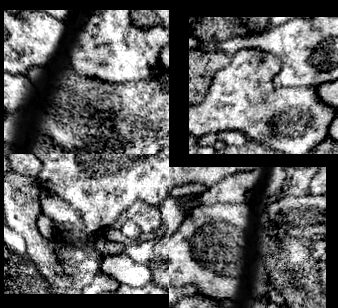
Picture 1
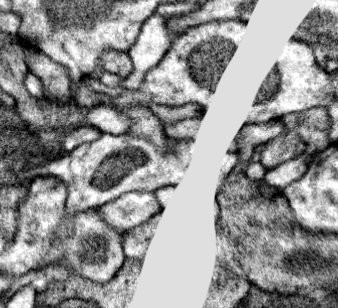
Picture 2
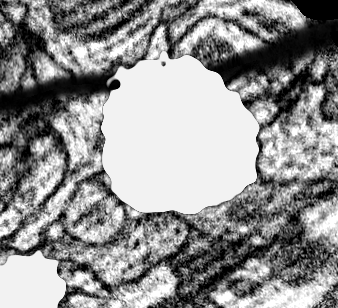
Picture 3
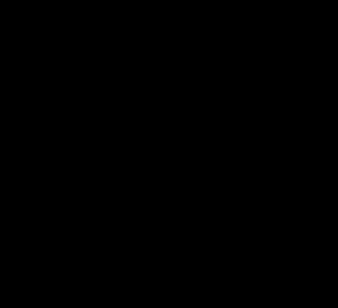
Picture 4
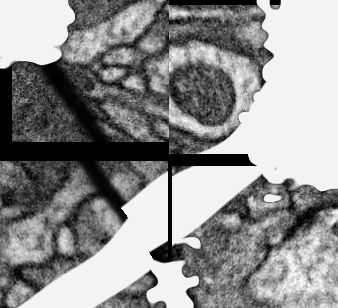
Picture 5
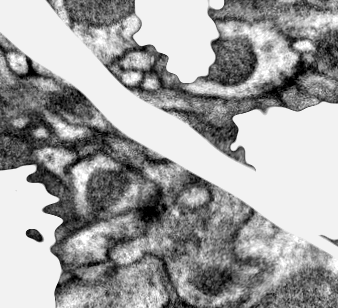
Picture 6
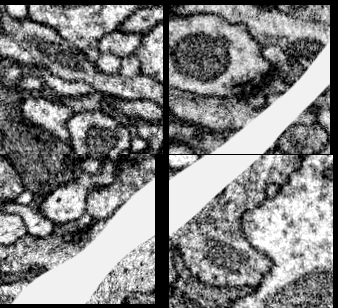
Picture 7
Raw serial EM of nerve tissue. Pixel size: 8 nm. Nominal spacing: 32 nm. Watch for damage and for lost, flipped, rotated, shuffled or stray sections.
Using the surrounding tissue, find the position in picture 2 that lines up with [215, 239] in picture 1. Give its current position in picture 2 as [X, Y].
[211, 56]

